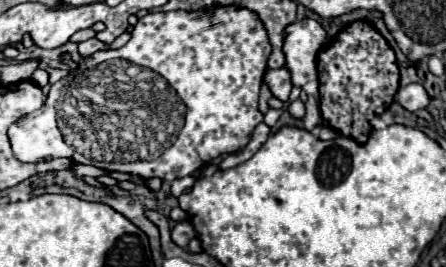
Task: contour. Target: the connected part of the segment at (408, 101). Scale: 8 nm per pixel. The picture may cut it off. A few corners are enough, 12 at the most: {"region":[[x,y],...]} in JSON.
{"region":[[420,84],[398,90],[396,102],[410,112],[430,104],[430,96]]}

